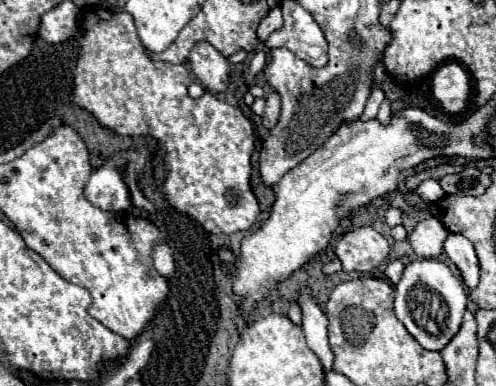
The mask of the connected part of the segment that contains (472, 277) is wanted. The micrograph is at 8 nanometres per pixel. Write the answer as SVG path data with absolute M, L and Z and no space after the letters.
M449 232L445 240L445 252L449 260L459 268L467 288L475 288L479 284L479 260L475 256L473 244L465 236Z

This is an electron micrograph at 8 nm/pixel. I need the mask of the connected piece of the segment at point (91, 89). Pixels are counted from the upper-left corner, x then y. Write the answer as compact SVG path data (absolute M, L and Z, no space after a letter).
M107 8L107 22L99 20L95 14L97 12L91 12L89 16L81 18L83 34L77 40L79 54L73 72L73 102L97 116L99 124L121 136L151 136L161 144L163 160L167 164L167 178L163 182L162 193L175 210L197 220L209 234L233 234L239 230L249 230L259 216L259 202L249 184L251 152L255 150L251 122L239 108L233 108L225 100L219 100L211 94L203 94L197 100L189 98L187 86L191 84L191 78L187 66L149 58L127 12L113 12Z

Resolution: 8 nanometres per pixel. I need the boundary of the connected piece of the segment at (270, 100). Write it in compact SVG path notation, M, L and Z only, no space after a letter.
M271 94L267 96L267 104L265 104L265 114L263 114L263 126L267 130L275 128L277 120L279 120L279 106L281 106L281 100L279 100L279 94Z

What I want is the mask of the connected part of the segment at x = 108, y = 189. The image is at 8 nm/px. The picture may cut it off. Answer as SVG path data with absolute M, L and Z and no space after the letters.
M109 160L105 166L95 170L83 188L83 196L97 208L105 212L123 212L131 206L129 202L129 190L123 184L121 168L125 166L125 160L113 162Z

